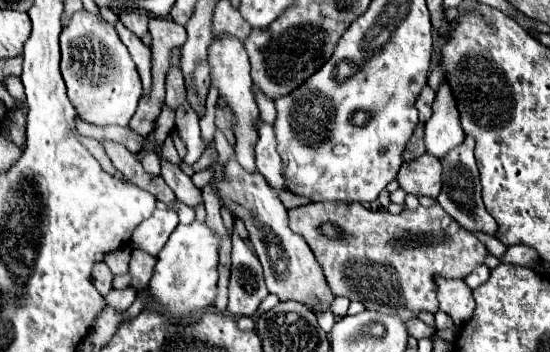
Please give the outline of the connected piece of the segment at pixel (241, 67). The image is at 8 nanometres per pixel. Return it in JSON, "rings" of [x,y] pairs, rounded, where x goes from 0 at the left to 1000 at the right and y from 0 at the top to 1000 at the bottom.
{"rings":[[[400,97],[378,136],[378,188],[382,188],[382,227],[396,250],[400,273],[411,284],[425,324],[425,381],[429,381],[429,455],[447,489],[465,489],[462,460],[462,415],[469,398],[469,347],[473,347],[473,313],[458,261],[458,222],[455,222],[455,176],[451,153],[444,142],[444,125],[418,97]]]}

